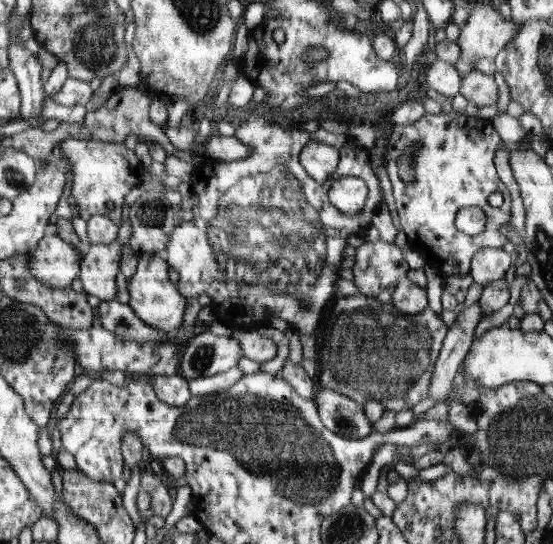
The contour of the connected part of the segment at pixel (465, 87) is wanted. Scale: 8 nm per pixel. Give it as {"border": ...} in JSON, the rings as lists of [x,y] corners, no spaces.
{"border":[[[471,70],[462,78],[460,93],[475,106],[493,105],[493,103],[497,103],[499,88],[493,75],[485,75],[478,70]]]}

